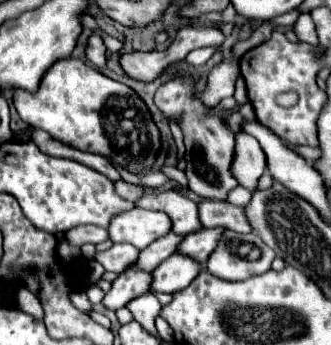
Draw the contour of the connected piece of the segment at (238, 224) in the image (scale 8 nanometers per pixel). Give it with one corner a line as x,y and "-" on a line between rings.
202,201
198,205
204,227
228,227
238,233
250,233
250,225
242,213
242,207
234,207
226,201

